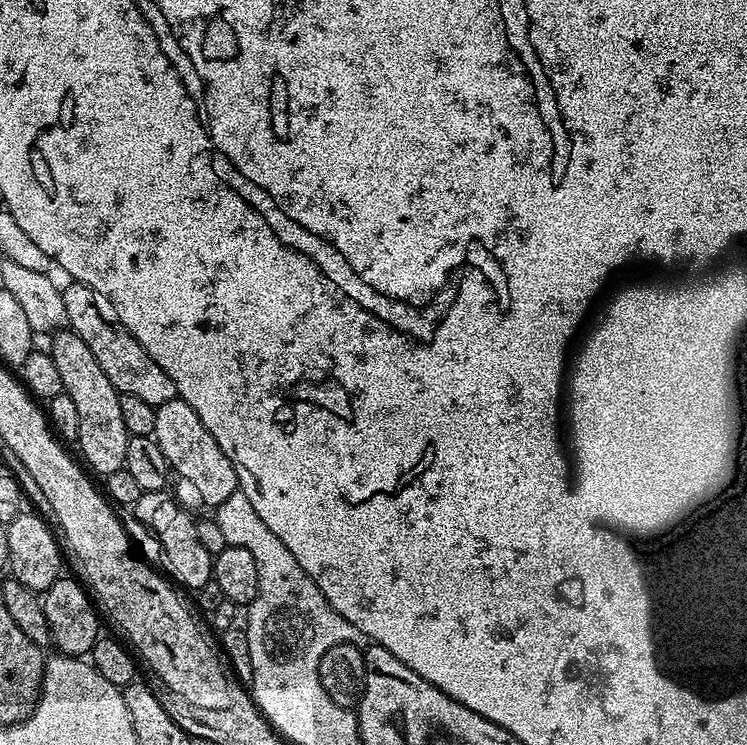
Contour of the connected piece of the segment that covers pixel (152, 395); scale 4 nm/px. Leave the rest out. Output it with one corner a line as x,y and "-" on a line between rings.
72,282
69,285
69,288
65,287
62,292
68,319
67,327
76,332
82,342
86,342
86,347
94,353
98,366
102,366
102,374
110,378
117,392
121,396
134,394
134,398
142,398
142,402
150,402
153,406
177,399
176,387
170,374
166,374
166,370
162,370
162,366
158,366
158,362
154,362
154,358
146,354
138,338
134,338
130,330
122,326
122,318
118,318
114,306
110,306
110,298
98,294
98,290
85,284

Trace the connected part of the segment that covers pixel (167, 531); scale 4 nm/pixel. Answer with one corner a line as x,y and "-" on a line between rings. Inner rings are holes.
168,490
141,492
138,502
131,505
130,512
133,512
156,535
156,540
160,543
161,550
164,551
165,569
163,568
163,571
181,589
195,590
206,586
206,582
212,579
214,558
206,550
206,546
202,546
202,541
198,538
194,516
191,516
170,493
171,491

